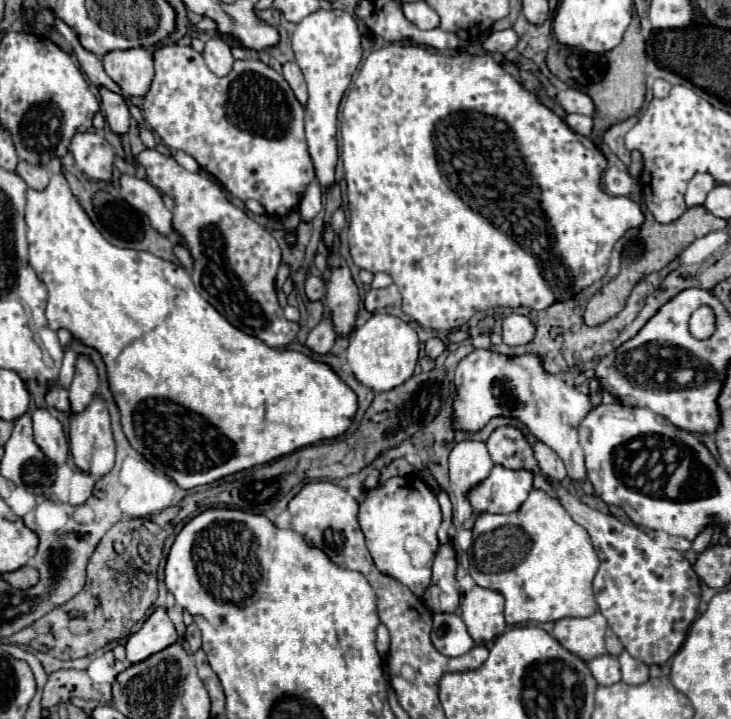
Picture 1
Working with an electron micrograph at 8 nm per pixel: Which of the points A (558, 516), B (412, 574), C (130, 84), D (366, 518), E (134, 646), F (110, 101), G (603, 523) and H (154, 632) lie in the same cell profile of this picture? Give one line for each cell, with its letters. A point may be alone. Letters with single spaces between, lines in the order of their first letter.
A
B D
C
E H
F
G

